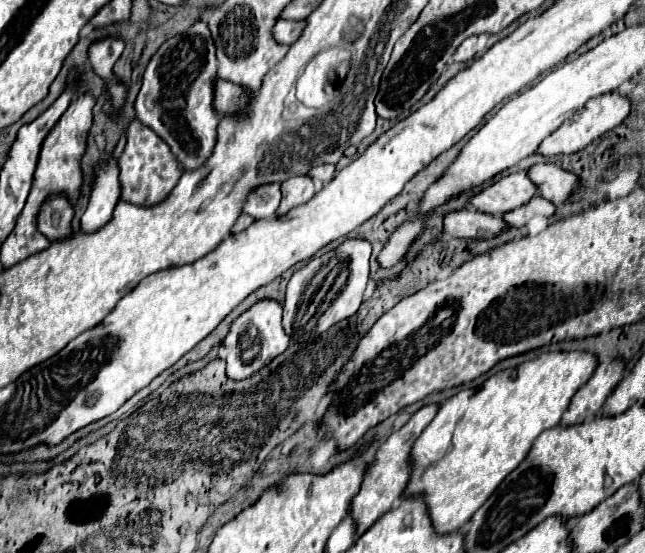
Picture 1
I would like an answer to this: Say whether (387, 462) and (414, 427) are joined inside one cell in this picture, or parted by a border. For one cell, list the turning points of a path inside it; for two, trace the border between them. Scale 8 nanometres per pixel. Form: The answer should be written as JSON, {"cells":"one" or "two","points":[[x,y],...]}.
{"cells":"one","points":[[396,443]]}

